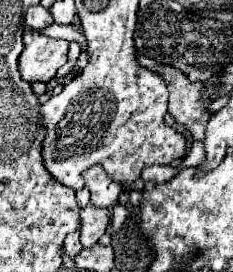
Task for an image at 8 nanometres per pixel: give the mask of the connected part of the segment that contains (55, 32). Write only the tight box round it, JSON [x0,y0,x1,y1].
[24,22,88,51]

